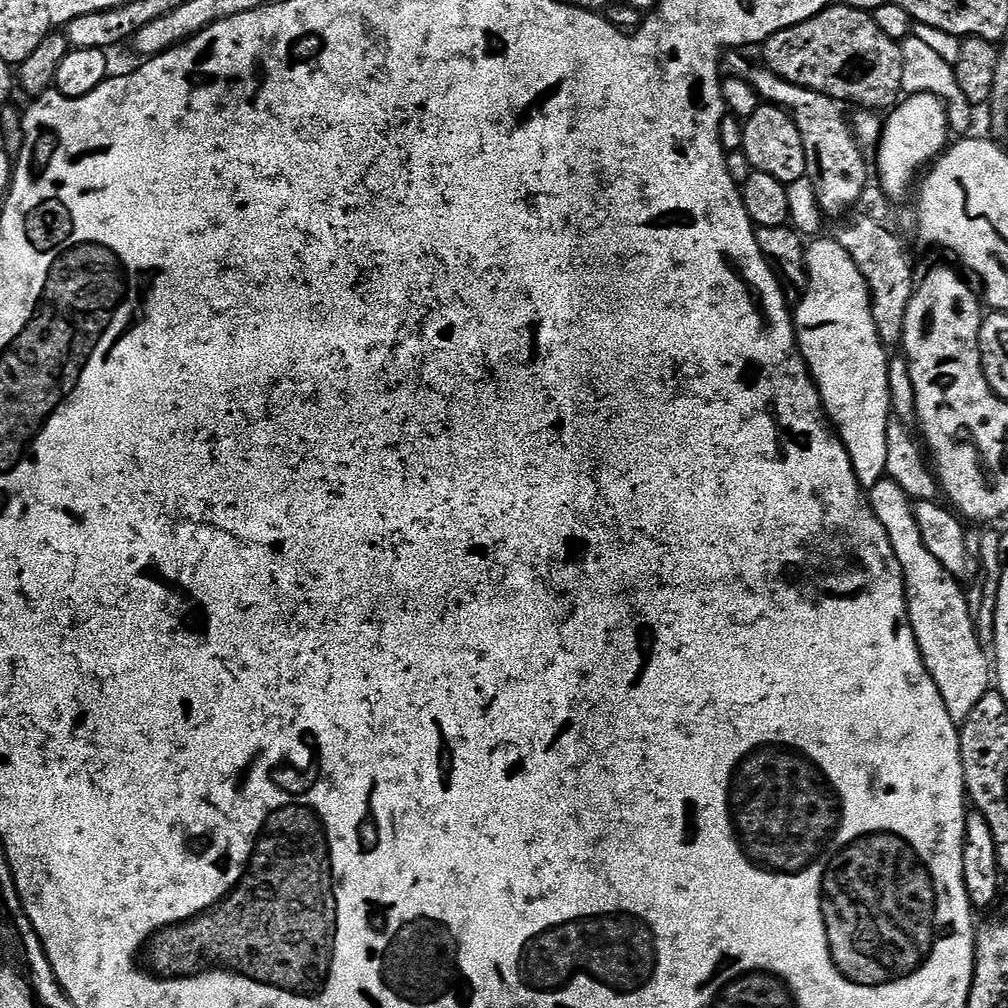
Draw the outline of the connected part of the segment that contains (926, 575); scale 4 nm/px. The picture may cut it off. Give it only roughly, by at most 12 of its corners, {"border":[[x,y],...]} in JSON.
{"border":[[867,493],[904,571],[908,617],[950,718],[990,691],[961,581],[926,550],[913,501]]}

